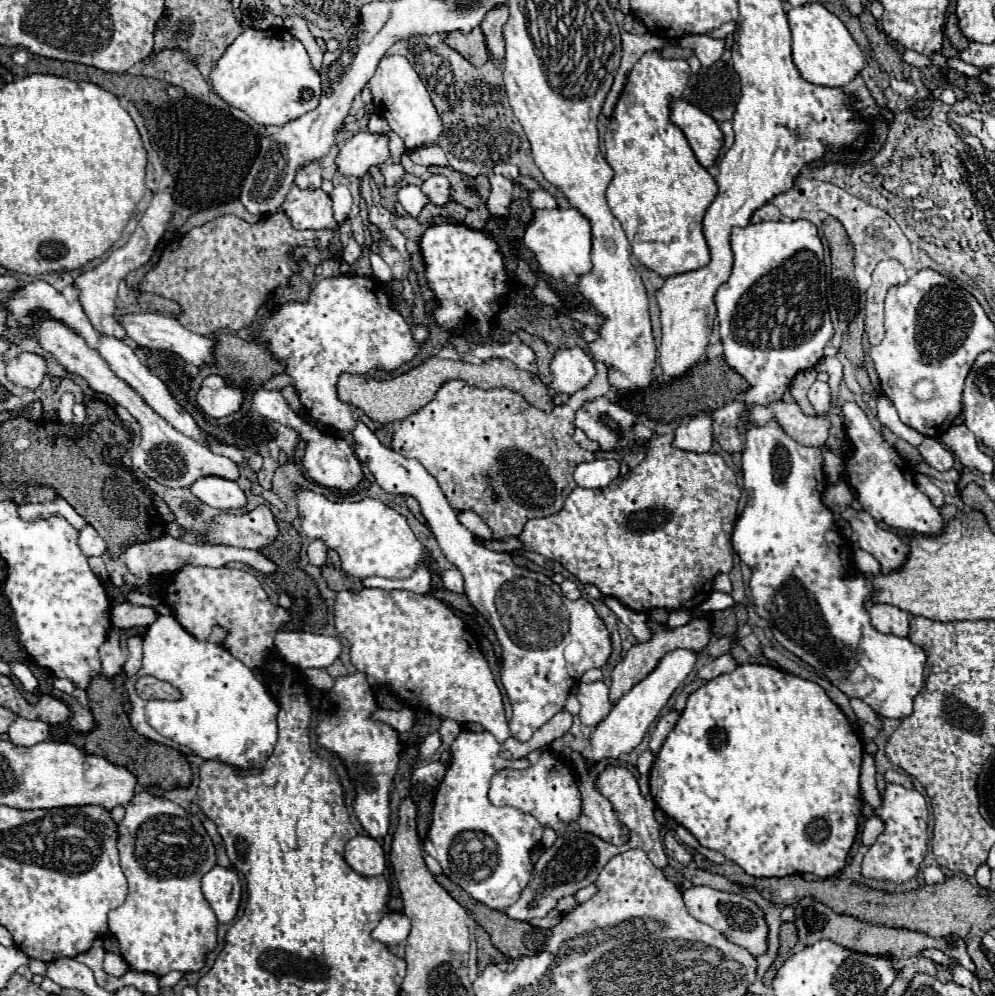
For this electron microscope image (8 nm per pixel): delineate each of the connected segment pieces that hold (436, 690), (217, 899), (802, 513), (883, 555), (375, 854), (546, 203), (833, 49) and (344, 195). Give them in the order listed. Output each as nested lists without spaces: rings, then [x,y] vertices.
[[[361,589],[337,593],[333,615],[337,633],[349,641],[351,663],[357,667],[357,671],[367,675],[369,685],[387,685],[403,703],[409,703],[409,707],[427,709],[441,721],[453,719],[459,725],[481,723],[497,737],[499,743],[511,737],[503,711],[501,691],[495,685],[493,673],[483,657],[478,640],[463,627],[461,617],[457,617],[451,607],[431,595],[417,595],[411,591]]]
[[[215,865],[203,875],[203,895],[217,915],[219,923],[229,923],[237,915],[241,899],[241,883],[237,873]]]
[[[743,415],[743,421],[741,421],[743,429],[745,429],[745,451],[743,451],[743,479],[745,479],[745,493],[747,493],[747,503],[745,503],[745,509],[743,513],[739,515],[737,523],[735,523],[735,529],[733,529],[733,549],[739,553],[741,561],[751,569],[751,583],[749,583],[749,589],[751,589],[751,595],[753,595],[753,607],[755,607],[755,613],[759,617],[763,617],[771,631],[773,631],[773,637],[787,649],[791,651],[793,655],[797,655],[801,661],[809,663],[811,667],[815,667],[817,671],[821,671],[837,689],[841,689],[847,697],[857,697],[861,701],[865,701],[879,717],[895,717],[895,719],[903,719],[907,715],[911,715],[911,707],[913,707],[913,699],[915,695],[923,689],[923,669],[925,669],[925,651],[911,643],[907,637],[897,637],[897,635],[891,635],[891,633],[879,633],[871,623],[869,623],[869,613],[867,613],[867,599],[869,595],[873,593],[873,583],[869,577],[865,575],[857,575],[853,573],[851,575],[851,559],[849,557],[841,557],[841,547],[845,545],[845,539],[839,535],[837,531],[837,525],[835,525],[835,517],[833,513],[823,505],[823,493],[825,493],[825,475],[823,475],[823,457],[821,457],[821,449],[817,447],[805,447],[805,445],[799,445],[797,441],[793,441],[775,421],[773,423],[767,423],[763,427],[753,427],[747,423],[747,417]]]
[[[849,507],[841,513],[841,517],[849,521],[853,529],[853,543],[871,553],[881,563],[885,573],[901,569],[909,555],[907,543],[903,543],[893,531],[881,529],[875,519],[865,511],[855,511]]]
[[[357,835],[345,845],[345,861],[359,875],[381,875],[385,871],[383,847],[369,835]]]
[[[537,189],[537,191],[529,191],[529,205],[533,209],[553,209],[557,207],[557,201],[545,189]]]
[[[819,3],[789,9],[787,17],[793,35],[793,63],[805,81],[823,87],[845,87],[861,73],[865,67],[865,55],[839,17]]]
[[[337,185],[331,199],[333,199],[333,217],[335,217],[335,221],[343,223],[349,217],[349,211],[351,211],[351,205],[353,205],[349,189],[345,185]]]

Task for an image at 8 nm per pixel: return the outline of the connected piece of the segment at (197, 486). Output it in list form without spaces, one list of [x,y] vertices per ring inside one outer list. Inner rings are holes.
[[[215,475],[199,477],[189,489],[203,503],[207,503],[215,509],[221,509],[221,511],[239,509],[239,507],[245,507],[245,503],[247,503],[245,493],[239,489],[239,485],[235,481],[215,477]]]

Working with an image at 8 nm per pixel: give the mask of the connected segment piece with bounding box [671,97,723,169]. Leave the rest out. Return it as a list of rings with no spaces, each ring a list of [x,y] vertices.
[[[679,97],[671,101],[671,123],[683,131],[703,167],[709,169],[715,165],[719,149],[723,147],[723,133],[711,115],[705,115],[699,107]]]

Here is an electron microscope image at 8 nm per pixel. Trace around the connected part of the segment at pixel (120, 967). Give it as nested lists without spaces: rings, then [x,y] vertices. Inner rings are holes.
[[[111,951],[105,953],[103,969],[105,969],[107,973],[111,973],[111,975],[123,975],[123,973],[129,971],[129,969],[127,969],[127,963],[123,961],[123,957],[117,955],[117,953],[111,953]]]

